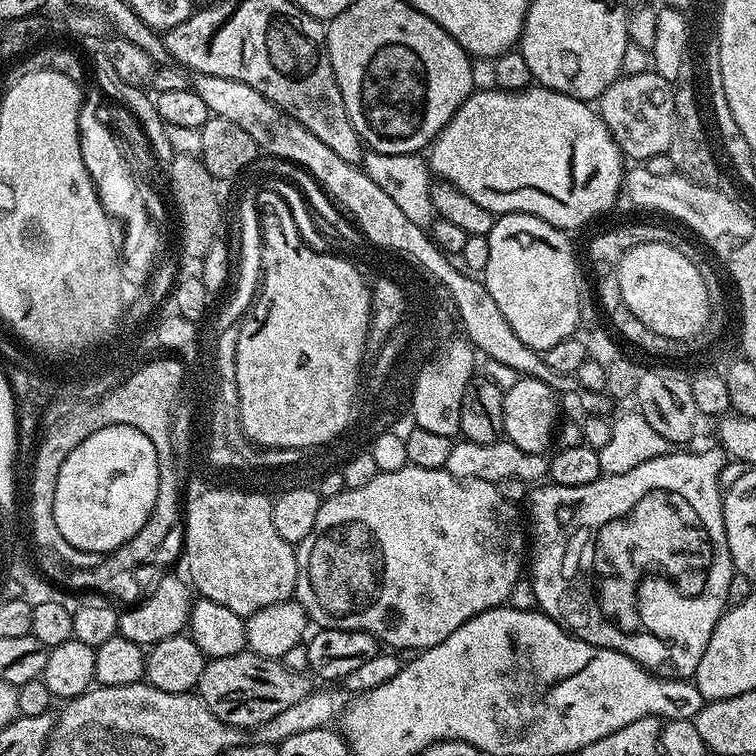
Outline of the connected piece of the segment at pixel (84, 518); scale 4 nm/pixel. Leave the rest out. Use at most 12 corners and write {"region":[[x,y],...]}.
{"region":[[129,424],[62,462],[58,534],[111,554],[154,510],[158,454]]}

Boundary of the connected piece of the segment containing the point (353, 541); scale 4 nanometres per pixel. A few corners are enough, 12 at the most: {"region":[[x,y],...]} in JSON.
{"region":[[409,464],[295,545],[317,629],[438,646],[509,603],[522,512]]}

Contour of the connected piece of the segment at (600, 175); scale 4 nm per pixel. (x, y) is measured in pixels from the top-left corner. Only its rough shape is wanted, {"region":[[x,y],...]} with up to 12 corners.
{"region":[[473,91],[427,166],[493,214],[573,230],[626,160],[589,101]]}

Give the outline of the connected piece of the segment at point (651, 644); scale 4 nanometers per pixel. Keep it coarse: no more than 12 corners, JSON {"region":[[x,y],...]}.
{"region":[[668,450],[527,493],[536,608],[695,677],[734,569]]}

